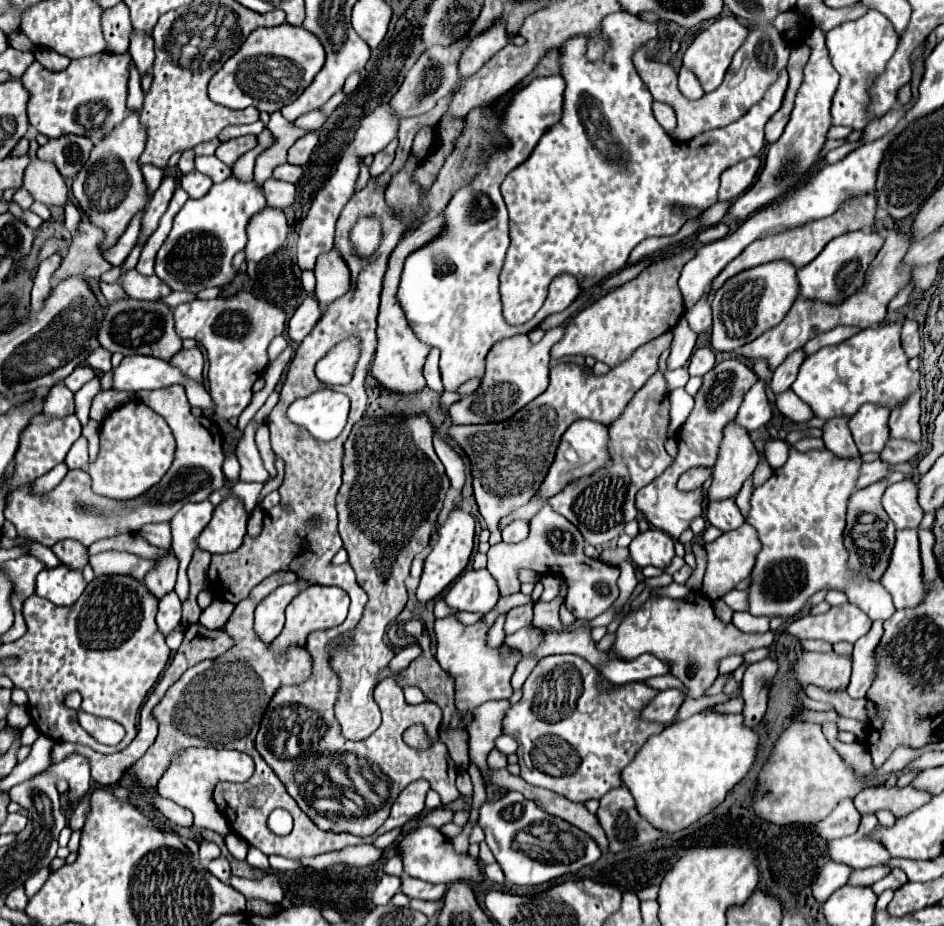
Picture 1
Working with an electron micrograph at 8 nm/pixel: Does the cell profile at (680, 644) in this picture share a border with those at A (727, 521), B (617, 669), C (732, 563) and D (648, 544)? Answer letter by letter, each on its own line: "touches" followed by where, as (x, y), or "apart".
A: apart
B: touches (654, 656)
C: touches (705, 596)
D: apart

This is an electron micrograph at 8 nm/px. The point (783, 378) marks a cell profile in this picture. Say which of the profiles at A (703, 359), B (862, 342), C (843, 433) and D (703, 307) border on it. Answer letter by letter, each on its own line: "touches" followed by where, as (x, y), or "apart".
A: apart
B: touches (798, 371)
C: apart
D: apart

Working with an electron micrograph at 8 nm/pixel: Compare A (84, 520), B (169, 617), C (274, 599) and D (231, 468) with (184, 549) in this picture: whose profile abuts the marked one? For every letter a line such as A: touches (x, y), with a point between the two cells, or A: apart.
A: touches (184, 504)
B: touches (177, 596)
C: apart
D: apart

